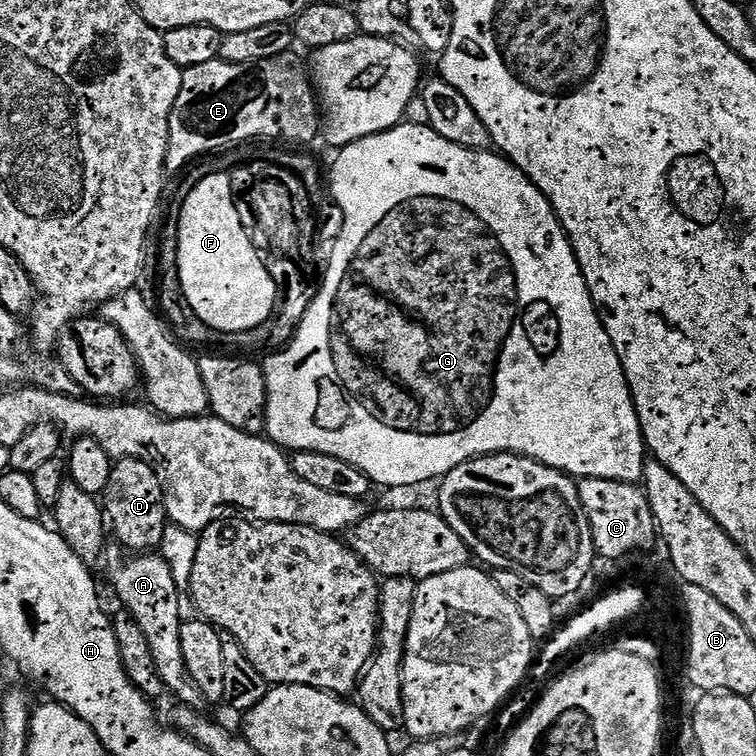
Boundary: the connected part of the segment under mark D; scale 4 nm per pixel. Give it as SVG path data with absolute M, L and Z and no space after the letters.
M125 456L113 463L108 485L102 493L102 512L107 527L108 524L112 527L121 549L144 554L161 547L168 512L164 508L164 491L160 488L160 480L146 462Z

